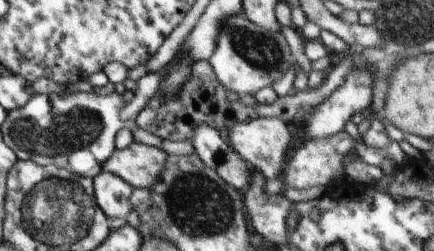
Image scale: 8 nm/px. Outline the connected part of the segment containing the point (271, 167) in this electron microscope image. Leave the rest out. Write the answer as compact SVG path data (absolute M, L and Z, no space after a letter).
M260 117L237 122L224 136L230 148L251 166L253 172L258 171L265 179L277 179L283 172L287 152L291 149L291 134L286 125L282 119L276 117Z

